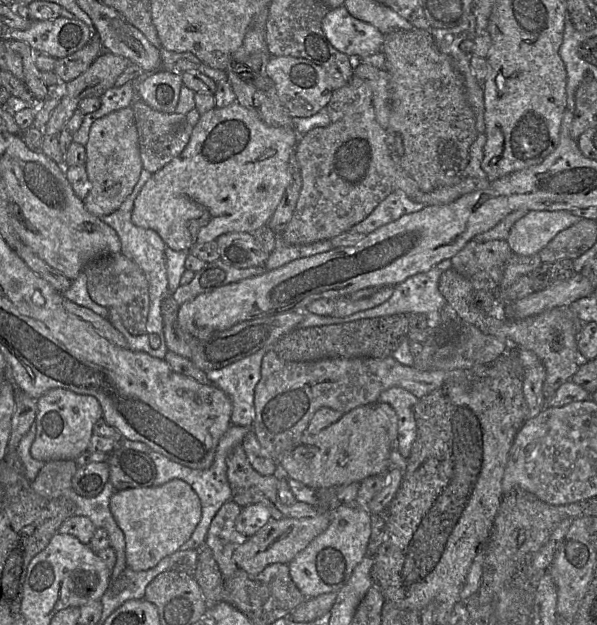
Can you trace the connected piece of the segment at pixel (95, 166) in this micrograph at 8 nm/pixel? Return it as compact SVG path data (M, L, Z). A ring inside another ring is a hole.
M132 107L117 110L93 122L85 149L85 168L91 189L83 201L88 212L102 218L122 205L132 193L143 170Z

